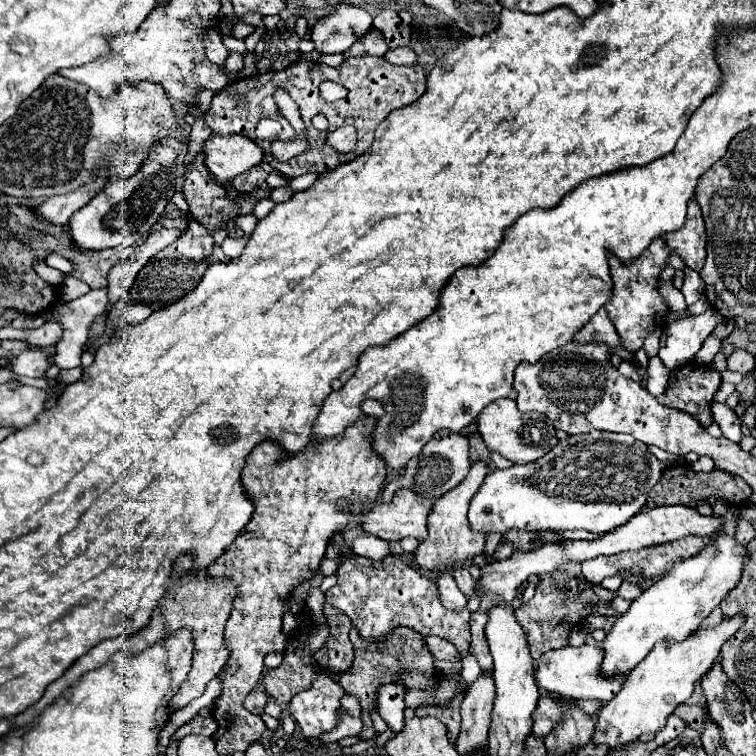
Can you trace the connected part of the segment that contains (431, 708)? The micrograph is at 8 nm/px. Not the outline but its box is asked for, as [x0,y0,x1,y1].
[415,691,465,743]

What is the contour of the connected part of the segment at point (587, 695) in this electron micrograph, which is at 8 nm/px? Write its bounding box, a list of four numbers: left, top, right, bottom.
[535,645,625,703]

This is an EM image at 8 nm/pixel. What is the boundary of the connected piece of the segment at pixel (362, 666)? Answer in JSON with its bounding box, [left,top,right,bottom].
[339,627,439,715]

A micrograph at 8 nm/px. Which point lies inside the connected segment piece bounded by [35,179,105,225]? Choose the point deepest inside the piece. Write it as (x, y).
(57, 209)

